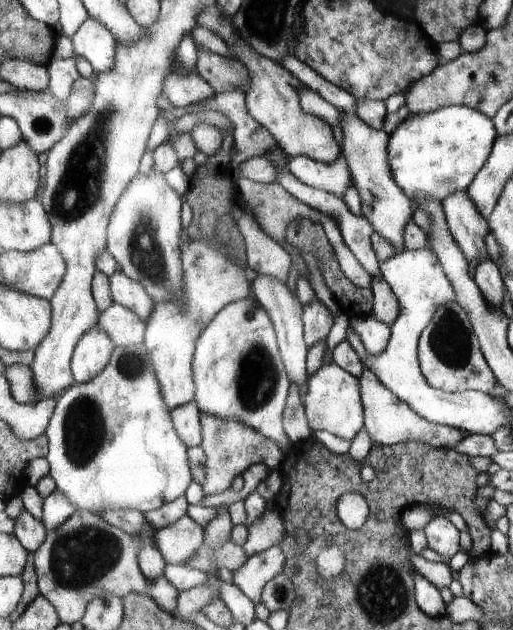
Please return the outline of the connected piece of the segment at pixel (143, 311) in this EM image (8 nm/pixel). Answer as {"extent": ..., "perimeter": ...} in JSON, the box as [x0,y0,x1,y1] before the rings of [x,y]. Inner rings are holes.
{"extent":[109,268,154,322],"perimeter":[[[120,268],[116,269],[109,277],[113,302],[130,307],[144,322],[154,308],[149,292],[137,280],[132,280]]]}

